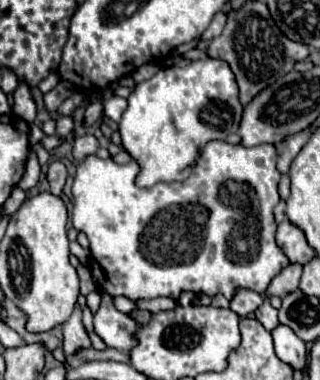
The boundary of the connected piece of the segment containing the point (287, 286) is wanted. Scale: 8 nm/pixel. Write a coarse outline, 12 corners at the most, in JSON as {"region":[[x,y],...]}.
{"region":[[290,264],[270,282],[266,298],[298,290],[302,266]]}

